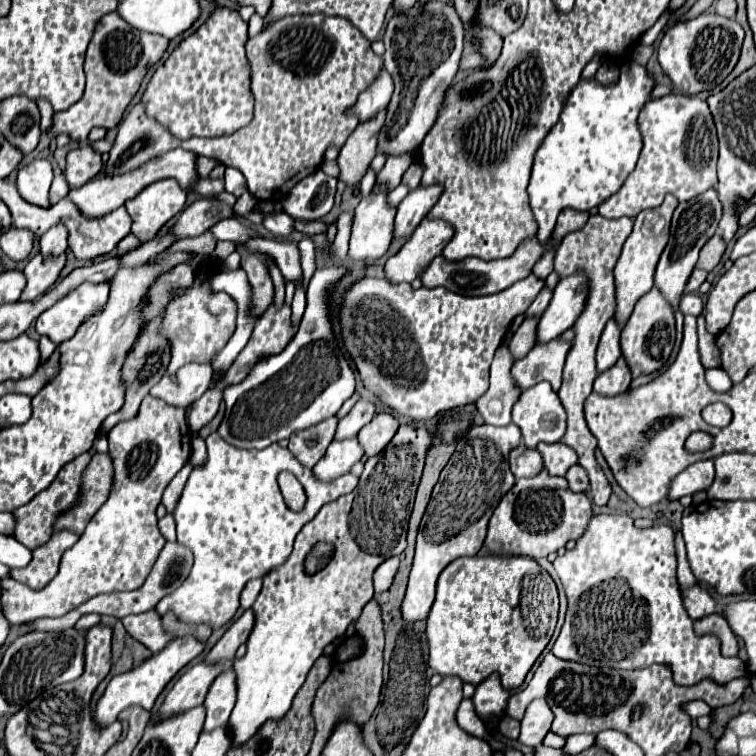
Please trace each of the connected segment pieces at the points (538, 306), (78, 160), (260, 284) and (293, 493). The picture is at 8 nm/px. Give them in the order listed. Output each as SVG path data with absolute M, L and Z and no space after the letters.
M543 287L541 289L541 293L535 297L535 301L531 303L531 307L527 309L527 317L533 317L533 315L539 315L541 311L545 311L547 309L547 305L549 305L549 301L551 301L551 297L553 297L553 291L551 289L547 289L547 287Z
M83 145L79 149L69 151L67 155L67 167L63 171L67 183L71 189L85 185L89 179L93 179L103 167L101 155L91 147L91 145Z
M243 255L241 267L247 271L247 277L251 284L253 295L250 314L260 316L273 302L274 287L267 267L263 261L259 261L257 255Z
M281 471L277 483L279 483L279 489L283 493L287 507L299 511L299 507L303 507L303 503L305 503L305 491L303 491L301 483L295 479L295 475L291 475L289 471Z

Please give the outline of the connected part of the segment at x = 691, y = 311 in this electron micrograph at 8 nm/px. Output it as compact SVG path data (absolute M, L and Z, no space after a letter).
M689 293L689 295L683 295L683 297L681 297L681 305L679 305L679 309L681 309L683 315L699 317L701 311L703 311L703 301L701 301L699 295Z

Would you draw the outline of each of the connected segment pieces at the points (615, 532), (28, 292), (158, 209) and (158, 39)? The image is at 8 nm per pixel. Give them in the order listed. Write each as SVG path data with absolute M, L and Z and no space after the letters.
M595 515L575 549L553 561L553 567L567 593L569 607L565 625L551 653L563 661L613 669L641 669L653 663L663 663L671 667L673 681L683 687L691 687L703 679L725 685L733 679L747 677L747 665L739 657L721 655L721 643L717 635L695 635L693 621L687 617L679 595L673 539L675 533L667 525L637 529L633 519L627 515Z
M41 253L35 255L23 269L25 277L27 277L27 287L21 295L21 299L25 301L35 301L37 297L41 297L49 287L53 287L53 283L57 281L61 269L65 267L67 261L67 253L65 255L49 255L43 257Z
M161 179L145 187L135 199L125 203L133 221L131 233L143 243L151 241L159 229L185 205L185 191L175 179Z
M117 11L107 13L89 43L87 59L85 59L85 75L87 75L87 89L81 101L71 105L67 111L57 113L53 117L53 127L49 131L49 137L57 137L61 133L67 133L73 141L85 143L87 135L93 127L105 127L113 129L123 119L123 113L135 93L141 87L143 77L147 75L149 67L159 63L163 53L167 51L169 41L161 35L143 33L129 23L121 19Z

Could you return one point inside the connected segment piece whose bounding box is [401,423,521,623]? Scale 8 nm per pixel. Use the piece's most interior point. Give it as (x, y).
(471, 485)

